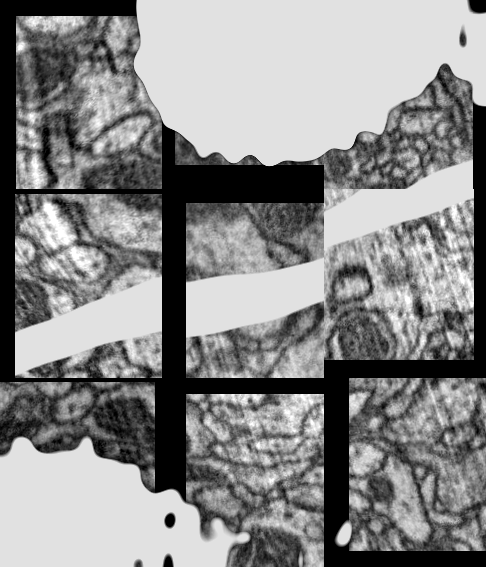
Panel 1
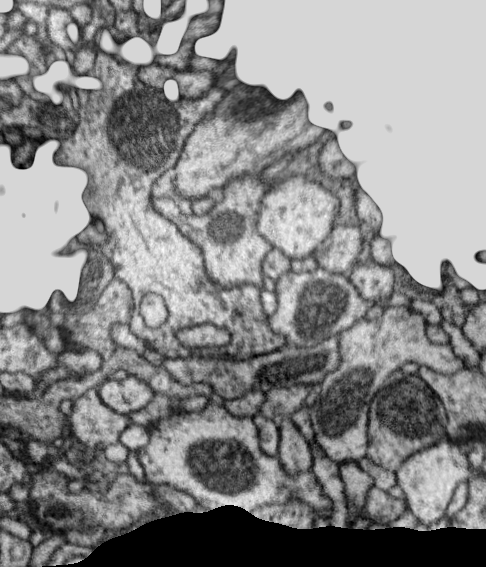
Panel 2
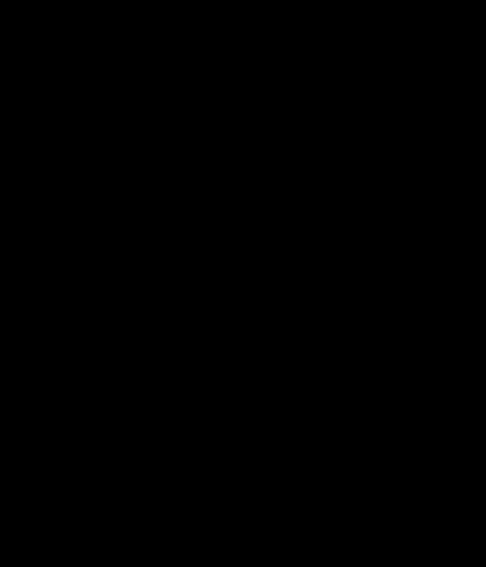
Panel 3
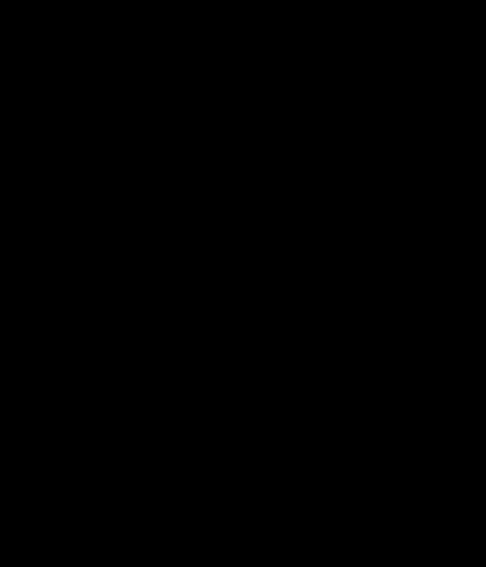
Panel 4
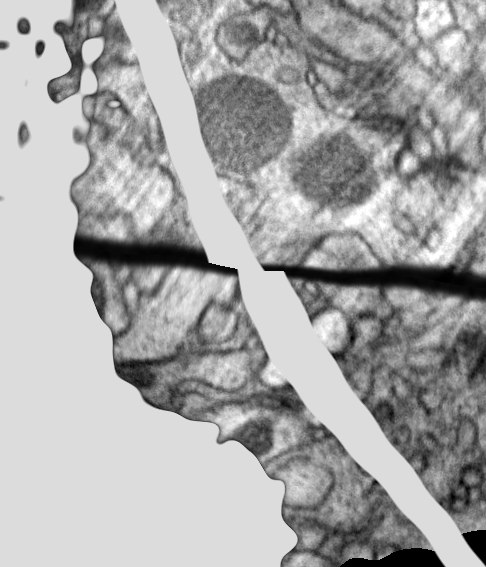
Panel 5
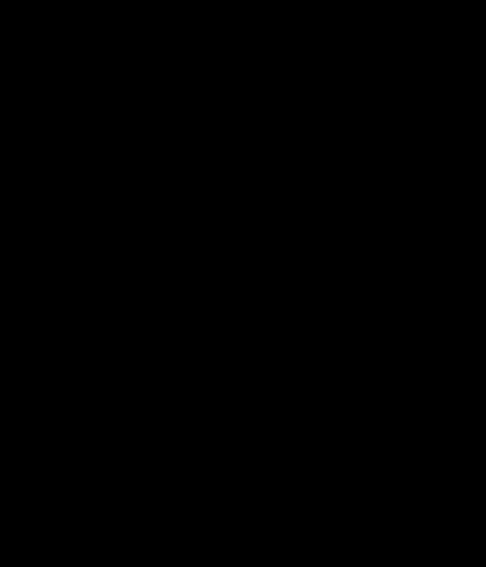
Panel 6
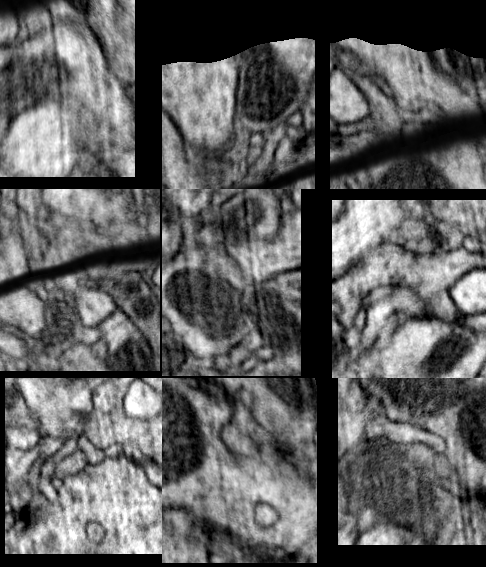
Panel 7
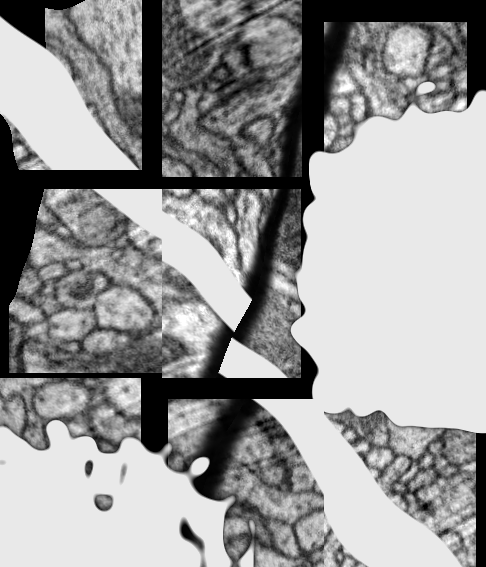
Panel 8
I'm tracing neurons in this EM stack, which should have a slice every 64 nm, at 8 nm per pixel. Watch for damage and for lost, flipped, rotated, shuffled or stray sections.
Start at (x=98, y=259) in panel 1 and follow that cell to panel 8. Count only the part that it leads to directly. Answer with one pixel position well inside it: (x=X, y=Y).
(x=102, y=342)

